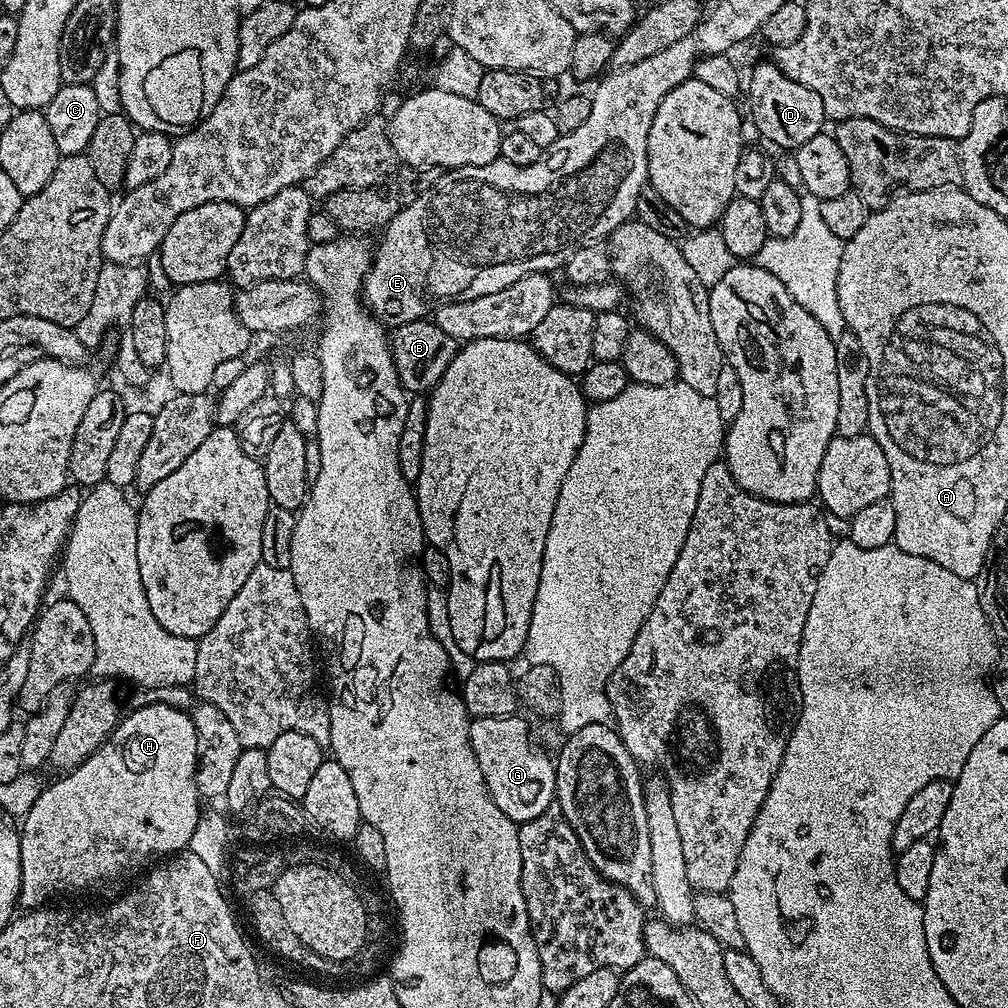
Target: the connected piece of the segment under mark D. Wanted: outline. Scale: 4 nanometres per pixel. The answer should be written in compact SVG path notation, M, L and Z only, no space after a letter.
M774 62L756 64L752 68L752 77L746 80L746 96L752 107L752 120L756 128L772 144L780 148L795 150L802 142L810 142L825 127L826 117L822 98L814 94L802 82L794 82L794 78L786 78L782 70Z

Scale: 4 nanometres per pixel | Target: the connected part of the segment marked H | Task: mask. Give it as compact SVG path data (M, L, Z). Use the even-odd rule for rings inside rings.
M148 704L145 708L136 708L132 713L125 715L113 730L108 741L100 747L86 762L76 765L75 768L65 771L61 780L56 780L52 785L41 787L38 798L19 825L20 833L20 899L19 903L25 909L31 910L49 903L51 896L59 892L84 892L95 884L104 884L107 880L116 880L123 872L139 866L143 860L151 856L156 858L168 858L173 854L179 854L188 847L191 835L194 834L194 826L198 824L198 818L202 811L202 797L196 788L196 758L198 756L198 738L194 730L194 722L187 711L180 708L171 708L168 704Z

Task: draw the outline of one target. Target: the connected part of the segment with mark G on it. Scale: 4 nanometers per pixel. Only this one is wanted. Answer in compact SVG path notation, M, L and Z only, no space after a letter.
M522 716L475 718L468 726L470 746L474 750L474 758L478 758L478 770L482 770L486 790L490 798L494 798L494 806L498 806L498 810L502 810L502 814L506 814L506 818L513 820L517 826L530 822L530 818L538 818L538 814L553 807L556 798L556 765L553 757L540 752L539 746L532 744L532 732Z

